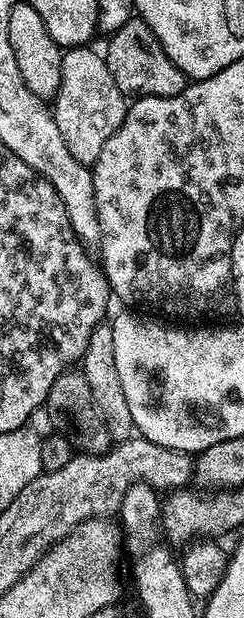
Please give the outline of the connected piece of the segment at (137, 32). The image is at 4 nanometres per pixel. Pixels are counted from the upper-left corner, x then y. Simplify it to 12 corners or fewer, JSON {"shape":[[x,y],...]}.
{"shape":[[138,16],[104,63],[125,96],[178,96],[182,71]]}

